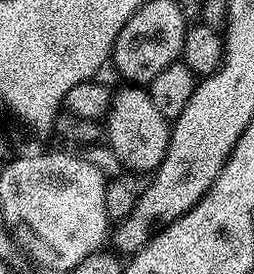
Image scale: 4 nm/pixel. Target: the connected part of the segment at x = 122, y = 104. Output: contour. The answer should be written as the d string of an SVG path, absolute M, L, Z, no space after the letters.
M128 83L123 87L125 89L117 88L112 94L112 105L106 118L106 144L129 174L148 175L158 168L166 155L170 121L162 115L162 111L158 111L158 107L154 107L154 99L147 88L135 83Z

